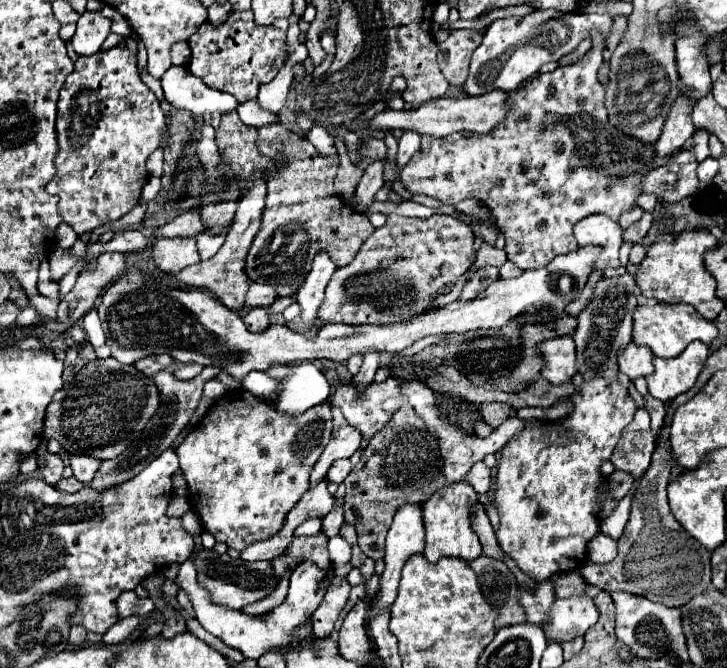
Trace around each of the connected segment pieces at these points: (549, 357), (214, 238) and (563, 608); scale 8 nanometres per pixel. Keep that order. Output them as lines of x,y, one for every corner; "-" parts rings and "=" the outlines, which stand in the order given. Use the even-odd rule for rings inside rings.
572,337
548,339
540,345
540,351
546,357
546,367
542,369
544,379
548,379
552,385
564,385
572,381
572,375
576,373
576,349
=
202,231
200,235
196,235
196,243
198,243
198,253
202,259
210,259
218,253
218,249
222,247
226,237
226,231
222,235
210,235
208,231
=
570,595
566,599
556,599
548,613
546,637
550,641
570,641
584,635
598,621
598,607
588,595

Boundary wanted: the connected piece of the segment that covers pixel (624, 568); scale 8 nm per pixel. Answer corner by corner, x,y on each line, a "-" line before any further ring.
672,409
666,415
666,427
660,433
658,445
652,455
652,463
644,473
634,499
630,519
624,527
622,537
618,539
618,555
604,565
584,563
580,573
582,577
606,591
628,591
634,595
642,595
650,601
668,605
668,607
682,607
694,595
704,593
710,587
710,553
692,539
680,523
676,523
668,499
666,499
666,485
670,477
670,467
666,459
670,455
668,443
668,421
672,417

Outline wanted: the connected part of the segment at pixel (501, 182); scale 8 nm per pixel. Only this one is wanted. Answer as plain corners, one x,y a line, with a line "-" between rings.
592,33
589,37
592,41
592,49
574,65
564,65
564,67
558,67
554,71
548,71
548,73
540,73
538,77
530,79
528,83
524,83
520,89
514,89
508,97
508,113
504,117
504,121
500,125
496,125
496,129
492,133
486,133
486,135
480,135
480,133
452,133
448,137
428,137
424,135
422,137
422,145
420,149
414,153
414,157
404,165
404,169
400,171
400,183
406,191
410,191
412,195
428,195
428,197
434,197
438,199
440,203
446,203
446,205
456,205
458,201
464,201
464,199
478,199
480,203
484,203
496,225
500,227
500,231
504,233
506,237
506,253
508,253
508,259
512,263
516,263
520,269
540,269
542,265
546,265
550,259
554,259
556,255
562,255
562,253
570,253
570,251
576,251
578,249
578,243
572,235
572,227
576,221
588,217
588,215
594,215
594,213
604,213
608,215
612,221
618,221
622,213
630,211
636,207
636,199
642,195
642,181
644,177
648,175
648,171
652,171
654,167
654,161
656,161
656,151
654,151
654,145
644,145
644,141
640,139
634,139
626,133
620,133
608,119
608,113
606,113
606,107
604,107
604,85
596,79
596,73
602,65
602,49
604,49
604,37
600,33

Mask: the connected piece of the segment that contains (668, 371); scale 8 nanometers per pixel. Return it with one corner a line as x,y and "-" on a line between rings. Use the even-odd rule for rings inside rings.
692,341
672,359
654,357
654,373
646,377
650,395
660,401
668,401
692,389
708,359
708,353
708,345
702,341

